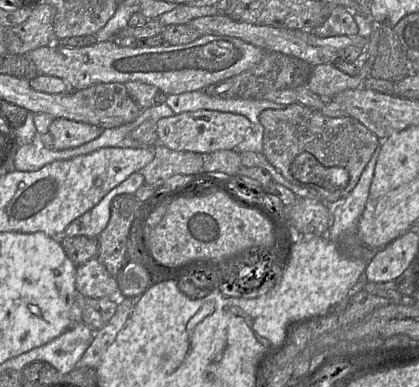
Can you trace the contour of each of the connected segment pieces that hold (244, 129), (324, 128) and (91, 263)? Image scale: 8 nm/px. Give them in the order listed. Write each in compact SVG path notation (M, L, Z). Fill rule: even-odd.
M197 110L174 114L156 123L160 144L175 150L210 154L218 150L234 150L253 133L253 124L243 115L213 110Z
M299 103L283 109L266 109L260 113L259 120L264 129L262 153L269 163L292 184L315 190L320 200L328 205L341 202L354 189L379 145L379 138L356 119L349 116L327 117Z
M91 259L77 266L76 289L87 297L121 299L118 282L97 259Z

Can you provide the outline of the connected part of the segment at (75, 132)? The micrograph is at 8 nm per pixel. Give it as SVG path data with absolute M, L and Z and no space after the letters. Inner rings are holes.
M54 118L48 133L53 138L53 148L65 150L81 146L96 139L102 128L66 118Z

